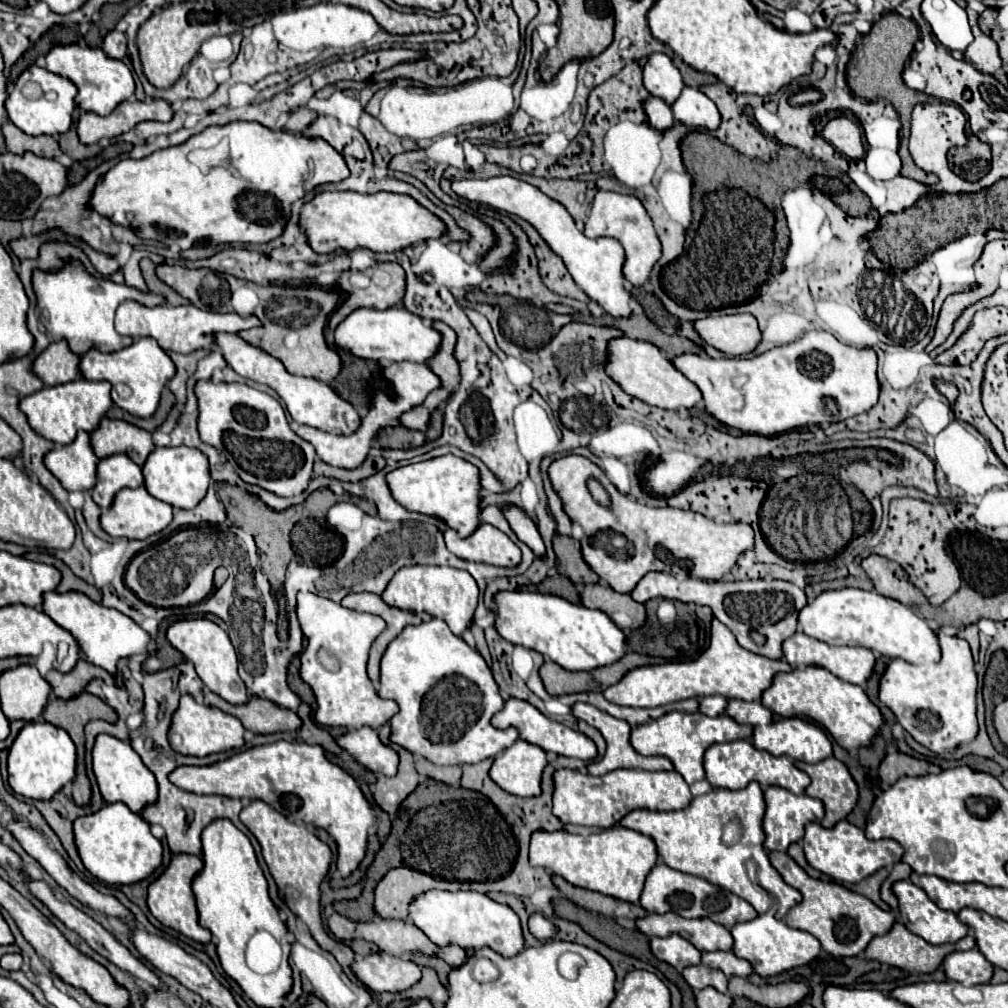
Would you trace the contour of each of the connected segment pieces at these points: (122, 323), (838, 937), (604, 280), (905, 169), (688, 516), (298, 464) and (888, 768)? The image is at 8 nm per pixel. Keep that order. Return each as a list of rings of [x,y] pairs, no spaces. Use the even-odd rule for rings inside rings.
[[[128,301],[118,307],[116,319],[114,319],[116,331],[120,335],[130,335],[130,337],[152,337],[158,341],[158,345],[164,351],[176,351],[176,353],[192,353],[196,349],[202,349],[206,345],[214,343],[214,333],[226,331],[226,333],[238,333],[242,329],[252,329],[258,327],[260,321],[250,315],[250,317],[240,317],[238,313],[218,313],[212,311],[202,311],[194,305],[180,305],[180,307],[170,307],[170,305],[160,305],[146,309],[134,301]]]
[[[770,851],[768,853],[772,867],[782,875],[784,883],[788,883],[790,887],[798,889],[802,893],[802,901],[792,907],[788,911],[788,915],[784,917],[784,921],[800,931],[808,931],[812,933],[822,949],[828,955],[834,957],[852,957],[858,955],[866,949],[868,941],[876,935],[884,935],[892,923],[894,923],[894,915],[888,911],[878,909],[872,901],[868,901],[866,897],[846,889],[840,883],[832,883],[832,881],[820,881],[820,879],[812,879],[806,875],[804,869],[800,869],[792,857],[788,857],[786,853],[780,851]]]
[[[492,177],[492,179],[462,179],[452,183],[452,191],[468,201],[476,201],[488,207],[494,207],[498,211],[506,211],[510,215],[518,215],[520,219],[528,221],[540,237],[546,241],[546,245],[556,253],[576,285],[592,299],[596,301],[606,313],[612,317],[628,317],[632,313],[630,307],[630,293],[624,289],[624,277],[622,277],[622,245],[610,237],[600,239],[588,239],[582,231],[576,229],[570,213],[554,199],[544,195],[534,185],[514,179],[514,177]]]
[[[886,13],[882,15],[870,29],[870,33],[862,35],[858,45],[856,45],[856,51],[854,51],[854,63],[856,63],[856,69],[846,69],[846,83],[850,87],[850,91],[858,97],[864,97],[864,99],[874,99],[874,97],[884,97],[886,101],[890,101],[894,105],[894,109],[900,113],[900,121],[902,121],[902,147],[898,149],[900,153],[900,159],[902,159],[902,171],[900,175],[904,177],[910,177],[918,183],[924,183],[924,185],[932,185],[932,175],[918,169],[908,153],[908,129],[910,129],[910,113],[912,113],[912,107],[918,105],[918,103],[934,103],[938,99],[922,93],[922,91],[912,91],[904,85],[900,73],[904,69],[904,61],[910,57],[912,49],[914,49],[914,43],[918,39],[918,27],[912,19],[906,19],[898,13]]]
[[[566,455],[552,461],[548,467],[548,477],[554,491],[562,499],[564,513],[572,519],[572,523],[578,523],[584,529],[584,537],[580,539],[584,561],[618,593],[630,593],[630,589],[638,583],[638,577],[648,571],[664,571],[664,559],[682,565],[682,569],[686,569],[692,577],[712,581],[722,579],[722,575],[730,573],[734,567],[736,557],[754,547],[754,531],[748,523],[720,525],[694,511],[640,505],[628,495],[618,493],[618,489],[604,477],[600,467],[582,455]],[[592,473],[598,473],[598,481],[602,481],[608,491],[612,499],[610,509],[602,509],[586,491],[586,479]]]
[[[196,381],[194,395],[198,399],[198,435],[204,443],[216,447],[222,455],[232,455],[236,467],[242,469],[242,479],[258,485],[278,497],[300,495],[312,477],[314,447],[300,439],[286,421],[280,403],[254,387],[242,383],[212,383]],[[268,441],[272,447],[266,447]]]
[[[898,751],[886,753],[886,757],[882,759],[882,763],[878,767],[880,781],[886,785],[892,785],[894,781],[898,781],[904,775],[918,777],[918,775],[928,775],[928,773],[938,773],[938,771],[940,771],[940,767],[936,767],[924,759],[916,759],[916,757],[898,753]]]

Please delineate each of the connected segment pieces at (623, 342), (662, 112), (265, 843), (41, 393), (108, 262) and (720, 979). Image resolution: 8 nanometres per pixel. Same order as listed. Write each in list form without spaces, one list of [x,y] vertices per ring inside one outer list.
[[[628,337],[610,339],[604,369],[610,375],[610,379],[622,387],[622,391],[648,405],[678,411],[690,409],[702,399],[698,387],[690,383],[682,373],[678,373],[678,369],[674,369],[674,365],[670,365],[670,361],[662,355],[662,351],[648,341],[634,341]]]
[[[648,97],[646,101],[642,101],[642,107],[644,107],[644,113],[648,117],[648,123],[662,131],[666,127],[670,127],[674,123],[674,117],[672,117],[672,109],[668,107],[668,103],[664,103],[660,97]]]
[[[252,801],[248,807],[242,809],[240,813],[240,821],[250,829],[250,833],[258,839],[260,847],[262,847],[262,857],[270,869],[270,875],[274,877],[276,885],[278,887],[284,887],[284,885],[292,885],[292,887],[298,887],[300,891],[300,899],[296,903],[290,903],[290,911],[294,915],[298,915],[298,919],[302,919],[308,929],[310,929],[310,935],[314,937],[314,941],[328,953],[332,953],[336,957],[336,961],[340,963],[342,971],[350,977],[352,983],[360,983],[352,969],[350,969],[350,963],[354,959],[354,953],[348,945],[344,945],[342,941],[330,937],[326,931],[324,931],[324,925],[320,921],[320,881],[326,877],[328,869],[330,869],[330,861],[332,861],[332,851],[328,845],[324,845],[314,833],[310,833],[304,825],[296,825],[292,821],[288,821],[284,815],[280,815],[278,811],[274,811],[270,805],[266,805],[264,801]]]
[[[78,377],[76,381],[54,385],[54,387],[44,387],[38,389],[18,401],[18,409],[26,415],[28,425],[42,435],[44,439],[58,443],[58,445],[68,445],[74,441],[78,431],[92,433],[102,415],[110,409],[112,399],[110,399],[110,383],[108,381],[86,381]]]
[[[92,251],[92,255],[90,255],[88,259],[90,259],[90,263],[94,265],[94,269],[96,269],[100,275],[104,275],[104,277],[108,277],[108,275],[112,275],[112,273],[118,271],[118,261],[116,261],[116,259],[110,259],[110,257],[100,255],[100,253],[96,253],[96,251]]]
[[[694,965],[694,967],[686,967],[682,971],[682,977],[696,991],[704,989],[704,987],[714,987],[716,991],[726,993],[728,979],[720,969],[712,969],[712,967],[706,967],[706,965]]]

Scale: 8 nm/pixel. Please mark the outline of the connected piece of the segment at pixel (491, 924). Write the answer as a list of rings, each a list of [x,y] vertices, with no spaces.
[[[430,889],[416,895],[408,903],[408,915],[414,925],[438,947],[458,945],[462,949],[490,947],[502,957],[512,957],[524,949],[524,937],[518,915],[508,907],[492,901],[488,895],[476,891],[440,891]]]

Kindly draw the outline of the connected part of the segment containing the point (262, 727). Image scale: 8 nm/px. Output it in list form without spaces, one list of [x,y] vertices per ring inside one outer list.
[[[212,691],[204,693],[204,703],[214,705],[234,717],[240,719],[244,729],[252,733],[276,733],[276,731],[296,731],[302,721],[294,711],[280,709],[272,701],[266,701],[262,697],[250,697],[248,703],[242,705],[230,705],[228,701],[222,701]]]

